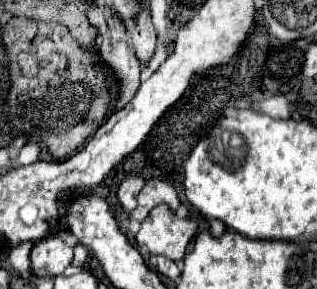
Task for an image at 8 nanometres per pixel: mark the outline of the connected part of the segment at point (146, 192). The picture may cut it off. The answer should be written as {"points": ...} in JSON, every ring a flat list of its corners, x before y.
{"points":[[150,180,138,194,138,208,130,216,134,220,142,222,150,214,150,210,158,204,172,206,172,212,178,212,182,208,182,200,172,184,168,184,164,180]]}

